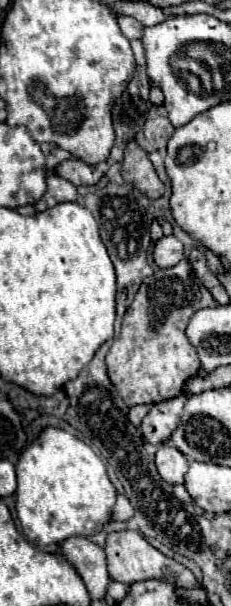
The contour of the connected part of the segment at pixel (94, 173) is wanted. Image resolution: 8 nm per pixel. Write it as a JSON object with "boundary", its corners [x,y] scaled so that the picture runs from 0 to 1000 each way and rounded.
{"boundary":[[[277,264],[242,274],[242,287],[294,300],[312,300],[320,307],[355,307],[355,304],[416,304],[459,284],[468,284],[468,267],[433,267],[433,271],[372,271],[355,264]]]}

